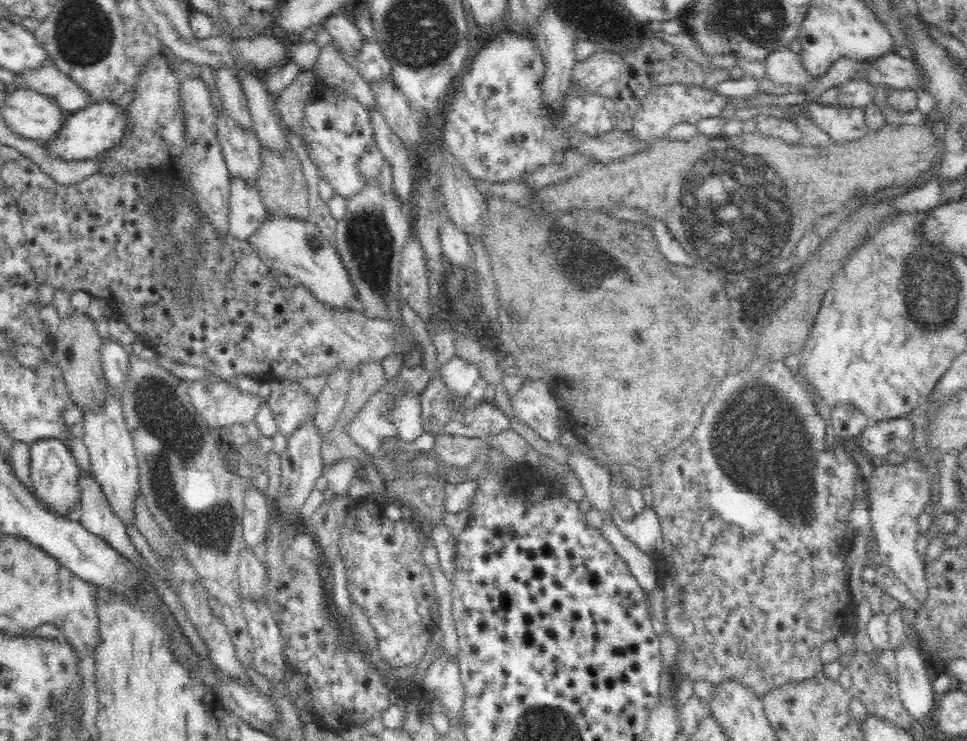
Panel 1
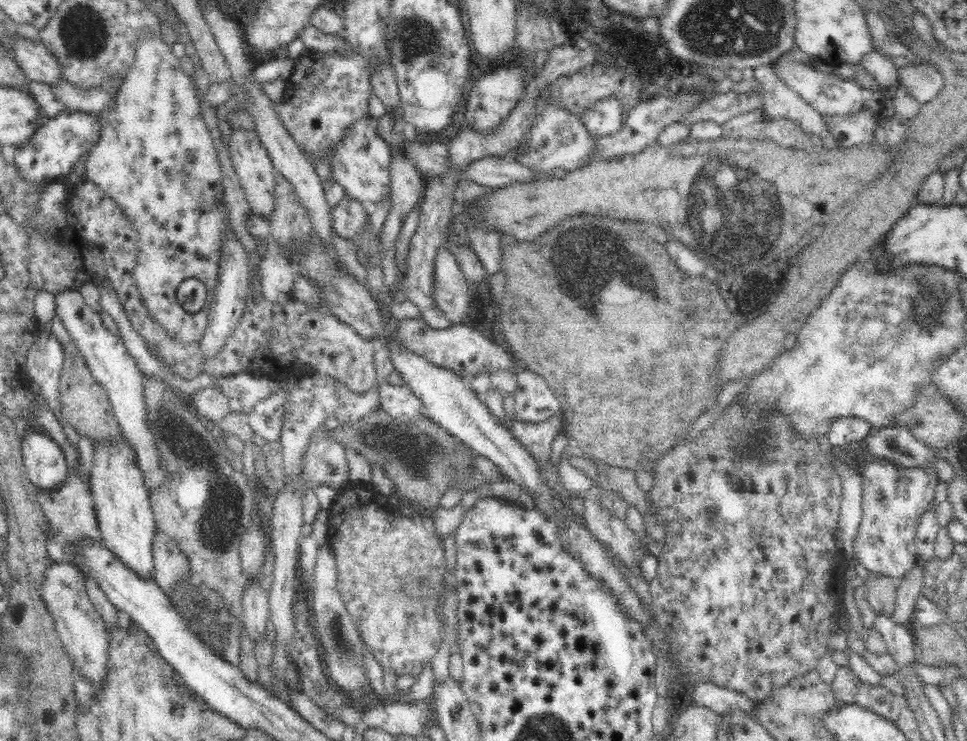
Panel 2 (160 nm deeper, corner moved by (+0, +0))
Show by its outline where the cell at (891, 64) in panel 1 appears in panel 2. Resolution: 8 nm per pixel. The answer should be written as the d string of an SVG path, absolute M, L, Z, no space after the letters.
M918 63L896 66L898 86L920 105L932 100L942 88L943 76L934 64Z

